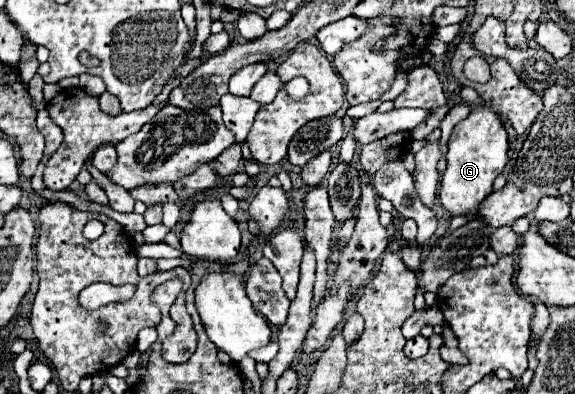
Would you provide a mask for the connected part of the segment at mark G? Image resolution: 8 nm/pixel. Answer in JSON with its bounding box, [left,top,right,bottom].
[439,106,509,216]

